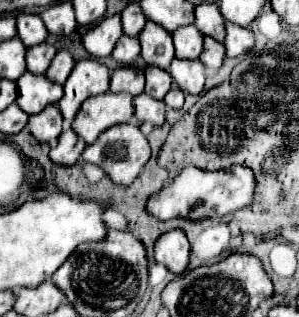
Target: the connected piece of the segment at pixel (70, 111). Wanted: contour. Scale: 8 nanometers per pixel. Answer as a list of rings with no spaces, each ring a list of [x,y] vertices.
[[[91,59],[75,63],[69,79],[63,85],[65,93],[57,103],[57,107],[63,115],[65,127],[69,127],[73,123],[81,103],[87,97],[101,95],[101,93],[109,91],[109,79],[111,79],[111,69],[103,63],[97,63]]]

